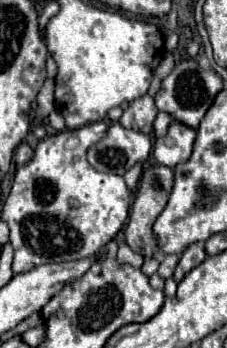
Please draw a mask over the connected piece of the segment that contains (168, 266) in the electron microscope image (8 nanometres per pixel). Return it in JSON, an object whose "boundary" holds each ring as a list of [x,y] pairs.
{"boundary":[[[164,255],[162,257],[162,261],[160,261],[160,267],[158,267],[158,275],[162,277],[162,279],[168,279],[168,277],[172,277],[172,273],[174,273],[174,267],[176,267],[176,263],[178,263],[178,255]]]}

